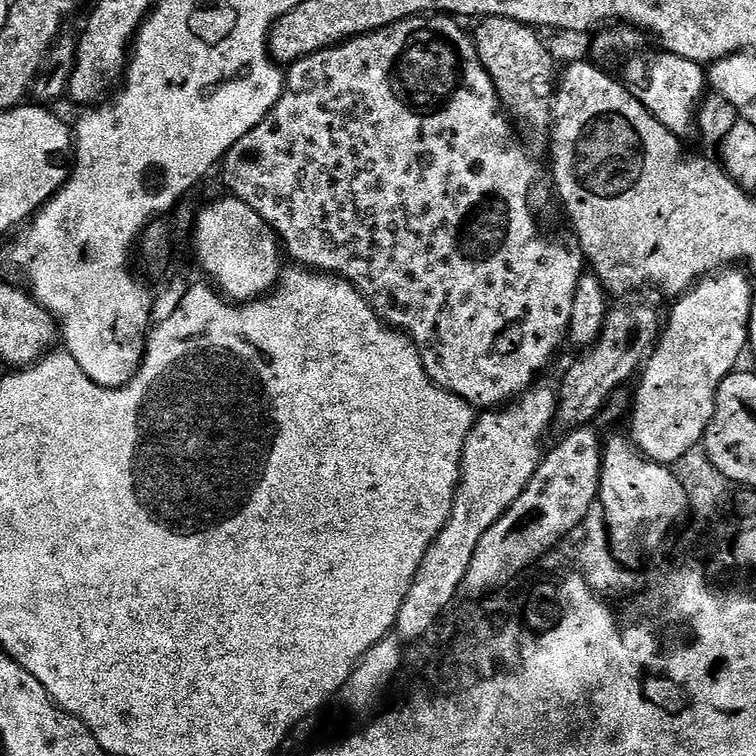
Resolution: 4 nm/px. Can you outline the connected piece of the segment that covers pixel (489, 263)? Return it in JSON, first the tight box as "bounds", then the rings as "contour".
{"bounds":[222,14,586,410],"contour":[[[425,14],[423,16],[411,16],[408,20],[403,20],[397,24],[391,24],[388,28],[380,28],[377,32],[367,32],[364,36],[353,36],[351,40],[344,41],[343,44],[335,44],[333,48],[318,50],[298,62],[287,65],[284,78],[284,93],[282,98],[246,134],[246,138],[238,138],[234,146],[224,155],[222,169],[224,168],[224,184],[227,191],[236,199],[246,202],[264,219],[268,225],[276,231],[277,237],[282,241],[282,248],[285,253],[293,256],[297,265],[311,268],[318,272],[326,272],[329,276],[341,276],[342,279],[350,281],[358,292],[361,292],[368,300],[368,304],[380,315],[381,320],[390,328],[395,328],[406,335],[414,342],[414,346],[420,355],[420,365],[426,370],[426,374],[440,388],[445,388],[447,392],[452,392],[480,410],[491,410],[499,408],[529,391],[537,383],[538,378],[548,368],[548,363],[556,356],[556,351],[563,346],[564,340],[569,339],[568,327],[572,324],[574,314],[574,296],[578,290],[580,277],[586,272],[586,257],[584,252],[575,243],[563,244],[560,240],[547,240],[540,236],[540,228],[536,225],[536,216],[532,213],[532,187],[536,184],[536,179],[540,176],[540,168],[536,165],[536,160],[524,149],[522,141],[516,137],[516,132],[512,129],[513,121],[506,111],[503,101],[500,100],[498,90],[490,78],[490,74],[482,66],[482,62],[476,53],[475,39],[463,28],[459,19],[448,14]]]}

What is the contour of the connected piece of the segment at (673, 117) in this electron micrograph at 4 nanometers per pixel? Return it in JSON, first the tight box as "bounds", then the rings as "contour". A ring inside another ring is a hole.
{"bounds":[622,51,706,138],"contour":[[[661,51],[659,55],[649,64],[644,60],[636,60],[640,58],[629,59],[625,63],[629,64],[624,68],[622,80],[634,98],[638,98],[638,102],[642,102],[642,106],[646,106],[646,110],[650,110],[650,114],[654,114],[654,118],[666,126],[666,130],[684,138],[698,120],[698,105],[706,92],[706,68],[703,64],[690,62],[673,52]]]}

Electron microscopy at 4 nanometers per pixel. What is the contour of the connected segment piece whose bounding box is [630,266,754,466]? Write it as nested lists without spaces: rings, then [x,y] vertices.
[[[732,266],[705,276],[673,303],[677,304],[673,306],[672,313],[666,316],[666,327],[661,331],[656,347],[639,375],[640,386],[630,408],[630,439],[643,455],[656,464],[679,465],[686,452],[703,441],[710,418],[714,418],[718,386],[739,365],[736,363],[740,355],[748,348],[750,314],[754,310],[752,284],[748,281],[749,273],[739,272],[738,269]]]

